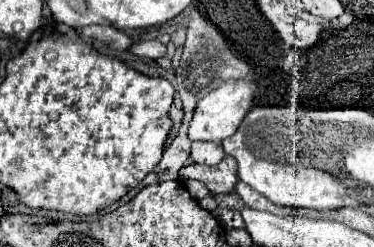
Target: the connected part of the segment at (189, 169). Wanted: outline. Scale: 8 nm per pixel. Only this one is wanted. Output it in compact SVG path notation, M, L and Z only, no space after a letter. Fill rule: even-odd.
M226 155L218 165L186 165L180 169L180 179L196 179L202 181L212 195L232 193L238 177L236 177L236 161Z

